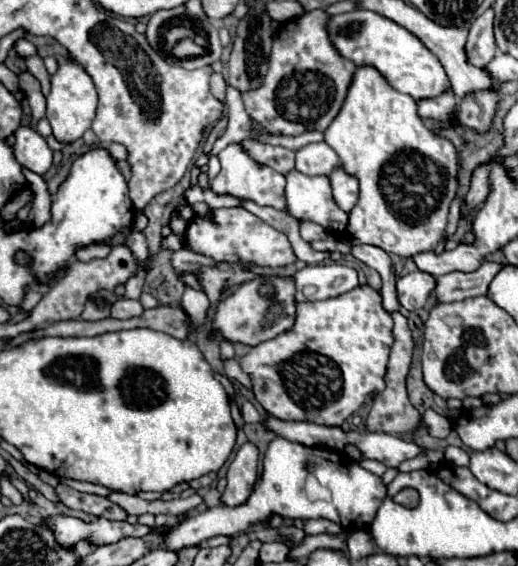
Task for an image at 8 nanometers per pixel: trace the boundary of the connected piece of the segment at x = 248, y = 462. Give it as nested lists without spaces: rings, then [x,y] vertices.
[[[244,443],[236,451],[234,461],[228,467],[226,475],[228,485],[220,501],[228,507],[238,507],[246,503],[254,489],[256,479],[258,479],[258,449],[252,443]]]

